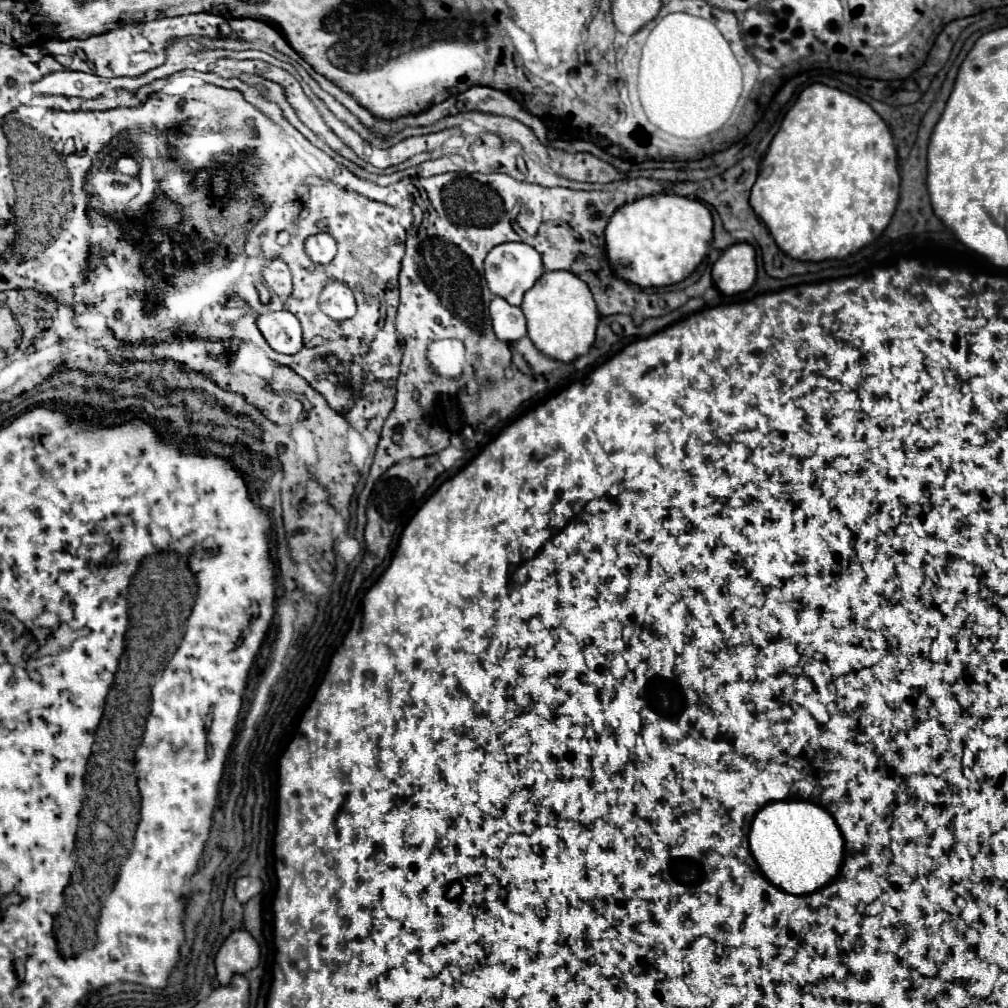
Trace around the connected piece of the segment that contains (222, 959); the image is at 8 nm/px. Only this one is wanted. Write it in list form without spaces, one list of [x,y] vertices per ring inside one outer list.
[[[246,930],[232,932],[216,952],[214,966],[216,978],[222,986],[230,982],[234,974],[246,974],[254,966],[258,966],[260,948],[258,942]]]

